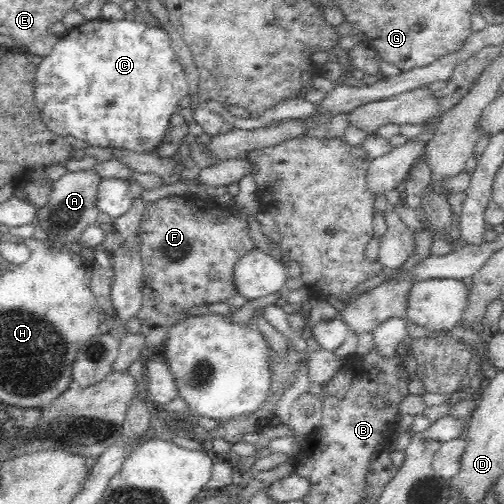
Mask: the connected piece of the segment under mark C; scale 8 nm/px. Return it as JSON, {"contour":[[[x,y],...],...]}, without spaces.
{"contour":[[[99,18],[86,21],[73,30],[69,30],[66,34],[60,36],[60,40],[54,45],[51,53],[43,57],[42,62],[36,67],[32,85],[34,85],[34,101],[36,101],[36,108],[40,111],[40,117],[54,134],[63,137],[70,134],[70,136],[84,140],[92,146],[126,149],[140,154],[152,154],[157,158],[161,157],[153,150],[160,144],[168,128],[168,120],[170,120],[172,114],[180,109],[181,105],[186,103],[186,96],[189,94],[188,81],[186,81],[184,70],[176,57],[176,53],[174,53],[174,49],[172,49],[168,33],[160,27],[150,26],[146,22],[138,22],[134,19],[112,21]]]}

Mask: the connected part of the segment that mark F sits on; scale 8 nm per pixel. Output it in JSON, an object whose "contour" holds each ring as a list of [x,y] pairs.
{"contour":[[[170,195],[146,203],[137,235],[141,239],[142,274],[145,286],[137,318],[141,322],[141,334],[144,336],[148,353],[163,350],[172,324],[182,322],[188,312],[196,306],[226,302],[236,294],[234,285],[234,265],[248,254],[256,244],[248,233],[249,227],[244,219],[236,216],[227,207],[221,207],[215,200],[198,197]]]}

